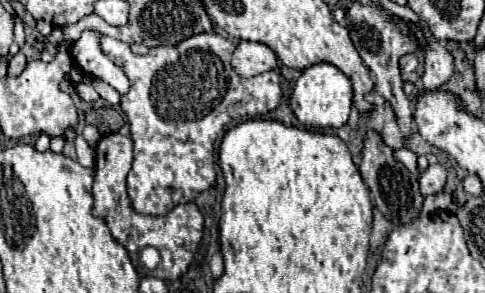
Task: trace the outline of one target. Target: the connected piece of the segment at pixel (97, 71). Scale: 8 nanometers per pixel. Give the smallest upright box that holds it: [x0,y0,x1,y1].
[71,31,129,95]

